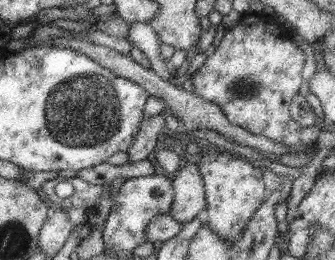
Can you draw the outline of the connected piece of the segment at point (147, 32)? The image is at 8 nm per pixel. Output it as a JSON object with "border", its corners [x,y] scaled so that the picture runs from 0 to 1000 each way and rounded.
{"border":[[[415,81],[388,88],[382,138],[391,165],[445,227],[451,262],[469,288],[513,269],[504,231],[481,215],[481,150],[448,88]]]}

